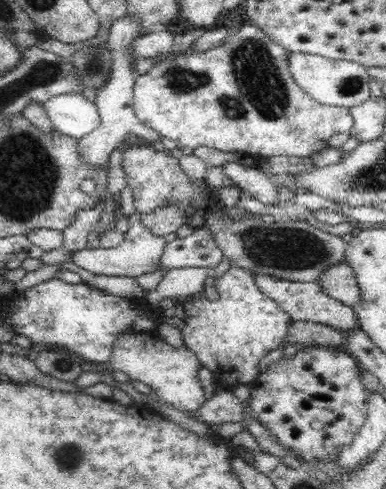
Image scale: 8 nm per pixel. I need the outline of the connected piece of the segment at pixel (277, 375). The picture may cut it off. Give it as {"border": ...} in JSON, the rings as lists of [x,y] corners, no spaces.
{"border":[[[307,346],[299,348],[295,354],[291,357],[281,357],[273,366],[269,365],[260,370],[259,374],[255,376],[254,380],[249,384],[251,388],[250,395],[247,399],[247,405],[249,405],[249,411],[253,413],[253,418],[259,421],[267,430],[271,431],[271,435],[275,437],[275,441],[288,452],[286,456],[293,457],[296,461],[300,463],[299,466],[307,467],[308,472],[320,472],[319,469],[315,467],[316,462],[333,461],[337,462],[339,460],[339,454],[341,454],[341,449],[351,446],[351,441],[354,441],[354,436],[356,432],[363,426],[364,420],[368,415],[368,408],[366,405],[366,396],[367,390],[363,386],[361,376],[361,366],[358,364],[358,361],[355,357],[350,356],[346,352],[341,352],[337,347],[327,346]]]}

